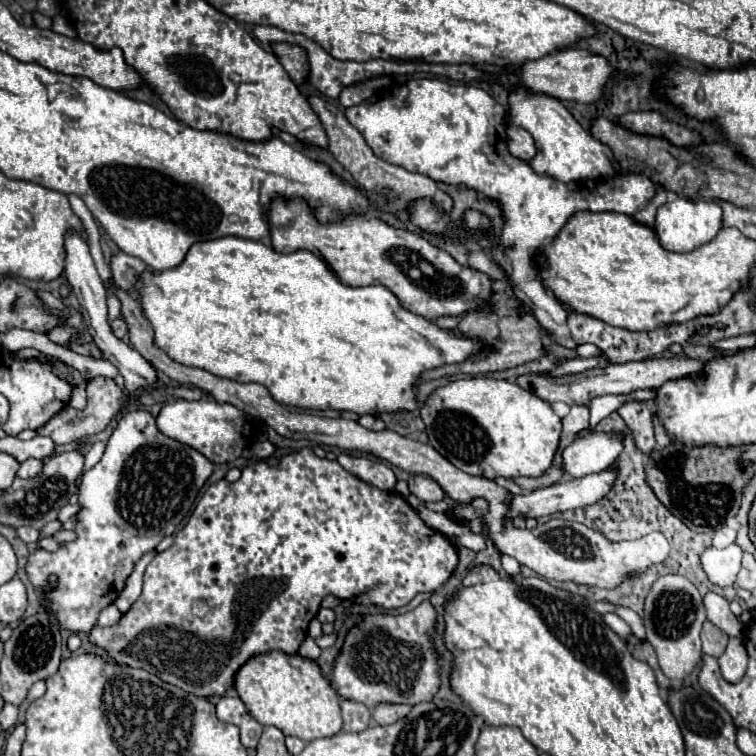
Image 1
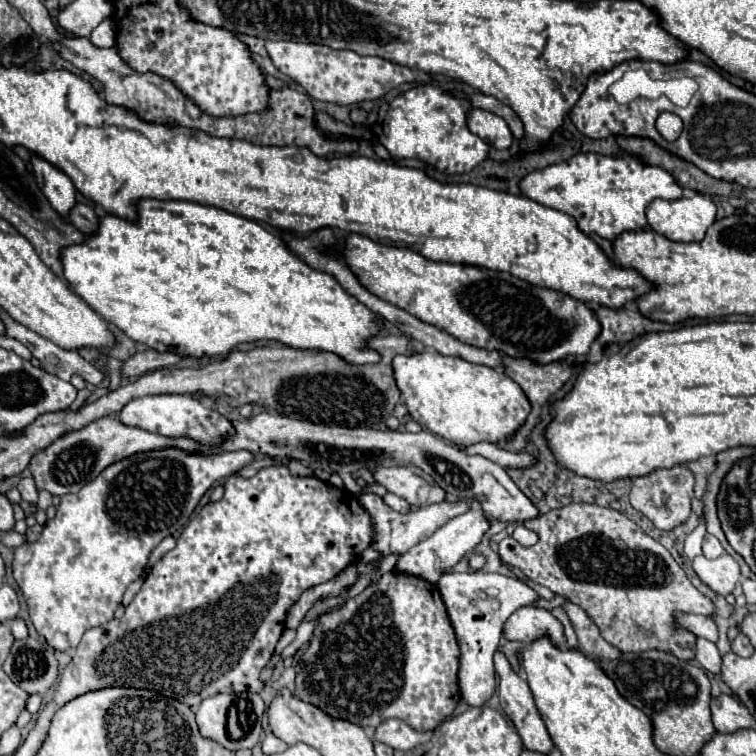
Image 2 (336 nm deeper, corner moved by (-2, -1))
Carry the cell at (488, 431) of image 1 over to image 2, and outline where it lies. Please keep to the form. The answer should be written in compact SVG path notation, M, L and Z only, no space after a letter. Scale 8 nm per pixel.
M432 351L410 357L398 355L392 365L398 389L406 399L412 419L458 447L470 447L480 441L508 441L530 415L526 393L522 393L522 389L518 389L518 385L500 369L472 365L464 359L444 357Z

